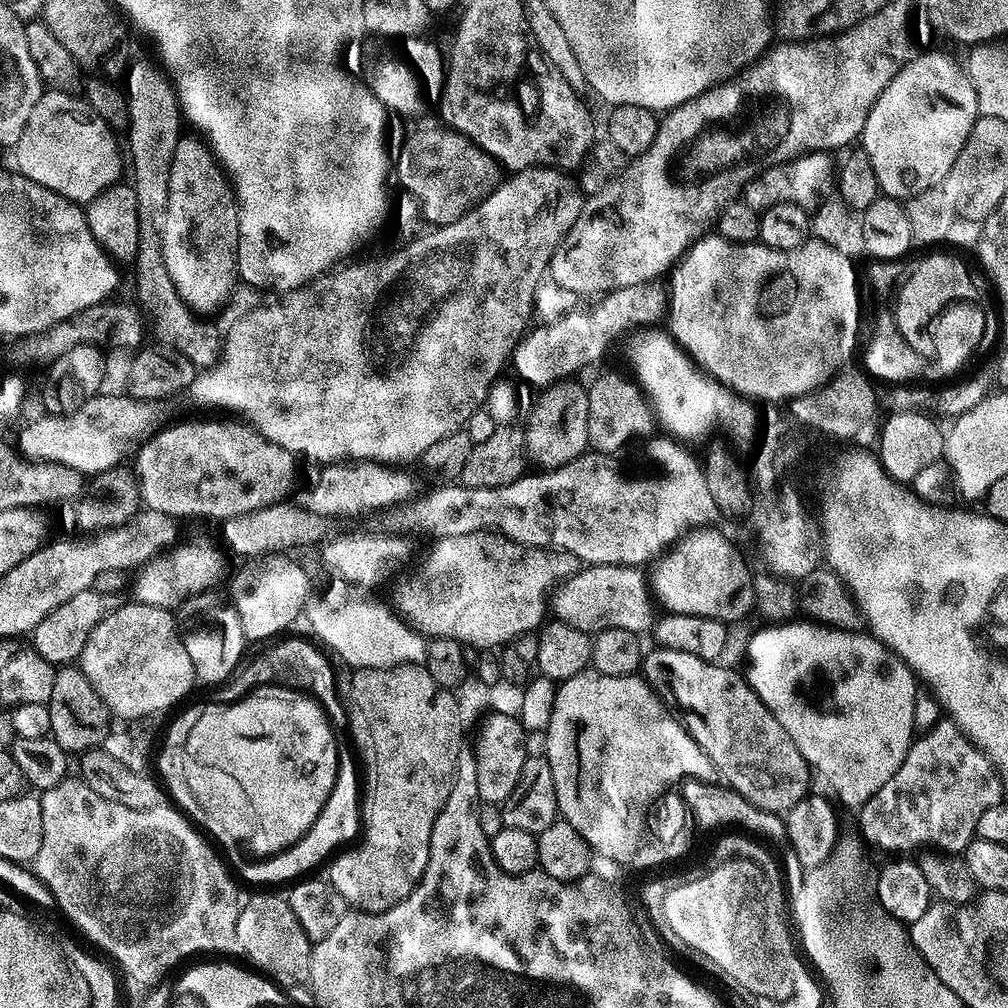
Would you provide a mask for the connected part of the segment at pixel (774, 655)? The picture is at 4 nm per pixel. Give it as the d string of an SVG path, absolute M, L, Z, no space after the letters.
M792 622L782 623L784 624L778 628L753 634L752 641L748 644L748 672L746 671L748 685L755 690L758 698L762 698L762 702L768 707L770 714L774 714L774 718L778 718L782 730L786 730L791 747L798 749L804 761L808 763L809 769L815 770L817 773L820 771L828 779L829 786L836 791L837 798L846 807L852 808L852 810L859 810L870 797L878 794L878 790L882 790L882 786L886 786L886 782L890 782L890 778L894 778L898 766L902 766L906 754L912 749L914 743L912 731L916 728L917 681L909 669L905 667L903 661L897 660L876 639L875 635L865 634L863 631L860 633L860 630L825 628L824 625L815 622L803 622L804 624L788 624Z

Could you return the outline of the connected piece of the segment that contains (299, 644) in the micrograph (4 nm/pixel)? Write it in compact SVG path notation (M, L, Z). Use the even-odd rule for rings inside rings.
M280 638L269 643L265 647L269 648L261 656L254 657L249 664L247 661L235 675L219 685L213 691L216 693L213 694L211 703L216 706L235 704L237 700L243 700L245 696L257 690L275 686L280 690L291 690L311 696L324 709L329 721L337 722L336 720L342 719L344 708L340 705L339 694L336 693L336 672L332 669L331 662L323 656L325 653L311 639L308 639L309 641L284 639L288 638Z

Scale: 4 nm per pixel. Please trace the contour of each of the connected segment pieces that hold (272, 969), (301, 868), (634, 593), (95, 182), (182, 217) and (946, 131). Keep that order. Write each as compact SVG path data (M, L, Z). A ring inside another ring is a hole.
M283 895L256 896L253 900L243 901L236 927L236 948L249 960L247 963L253 969L267 974L281 985L307 985L312 946L313 941L302 930L298 918L294 918L294 910L290 910Z
M341 751L338 756L334 790L331 791L329 798L323 804L323 808L319 812L314 826L310 826L310 830L306 835L304 835L297 844L293 844L292 847L284 852L279 852L277 856L269 856L261 859L259 862L252 862L256 864L246 865L244 868L244 876L252 884L285 883L284 885L287 885L289 882L299 881L301 878L307 877L309 873L311 873L308 872L311 868L318 867L320 863L323 865L341 846L355 841L361 828L362 794L360 785L358 786L356 764L350 753Z
M593 564L581 567L580 571L567 577L551 593L551 615L562 623L589 634L607 628L621 628L637 634L647 633L654 623L654 602L645 581L644 584L640 581L640 572L639 567L623 564Z
M48 90L38 98L38 102L34 102L34 110L30 110L30 118L26 118L26 126L22 126L22 134L14 145L16 152L14 168L27 180L38 182L38 186L82 206L104 189L117 183L121 177L120 154L116 150L115 140L107 136L110 134L106 131L105 125L89 115L83 107L80 109L75 100L76 98L69 93Z
M181 138L176 143L174 158L170 166L168 197L164 207L164 219L160 225L160 246L164 265L180 301L197 314L216 312L232 296L238 285L236 255L238 254L238 218L234 196L222 175L221 169L214 163L209 149L203 143Z
M932 50L921 51L910 63L902 66L898 74L894 74L890 86L878 94L869 110L862 133L862 150L870 158L870 166L874 166L881 193L901 202L943 182L946 174L950 174L950 166L954 166L954 158L958 158L962 146L966 146L980 115L978 98L967 71L961 65L959 68L950 57L928 51Z

